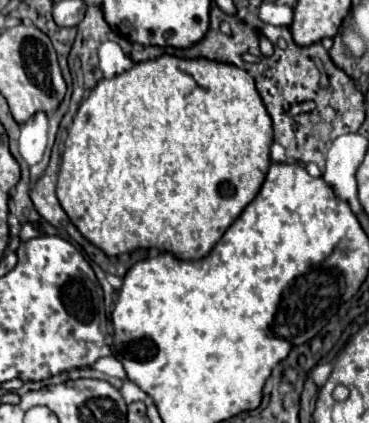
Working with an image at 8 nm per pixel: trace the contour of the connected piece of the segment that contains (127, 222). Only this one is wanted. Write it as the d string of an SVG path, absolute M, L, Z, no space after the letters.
M162 54L156 60L138 62L130 70L110 80L106 78L100 80L92 88L90 96L82 100L74 116L70 134L66 138L62 164L58 172L56 196L64 212L70 216L72 224L80 230L80 234L88 242L104 250L108 256L118 256L122 252L132 252L136 248L156 248L160 252L172 252L182 260L200 260L214 248L214 244L222 238L228 226L242 214L242 210L250 204L250 200L254 200L254 196L260 192L260 186L270 168L270 146L272 146L272 120L256 90L254 78L246 70L234 64L212 62L206 58L188 60L172 54Z

